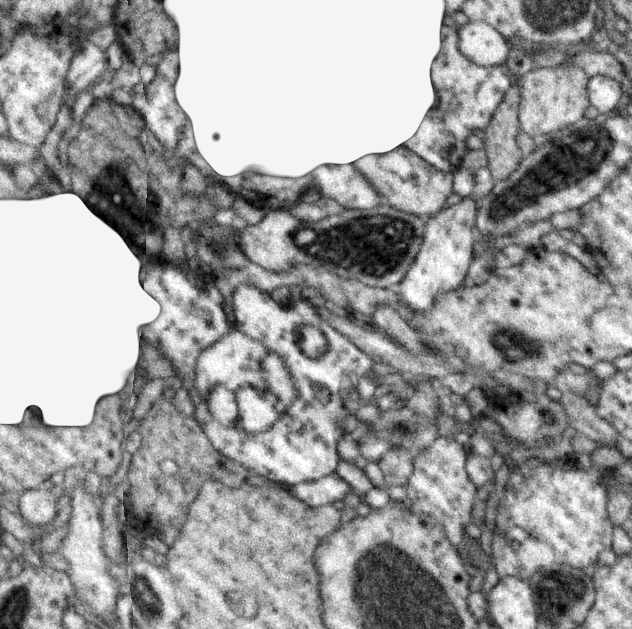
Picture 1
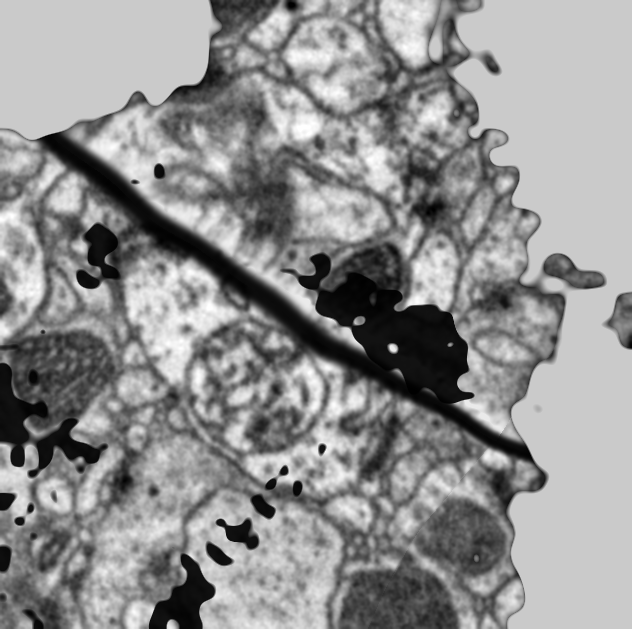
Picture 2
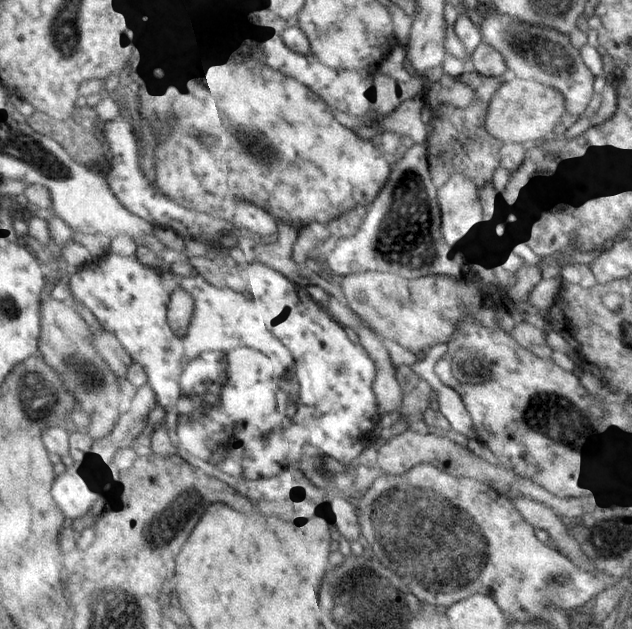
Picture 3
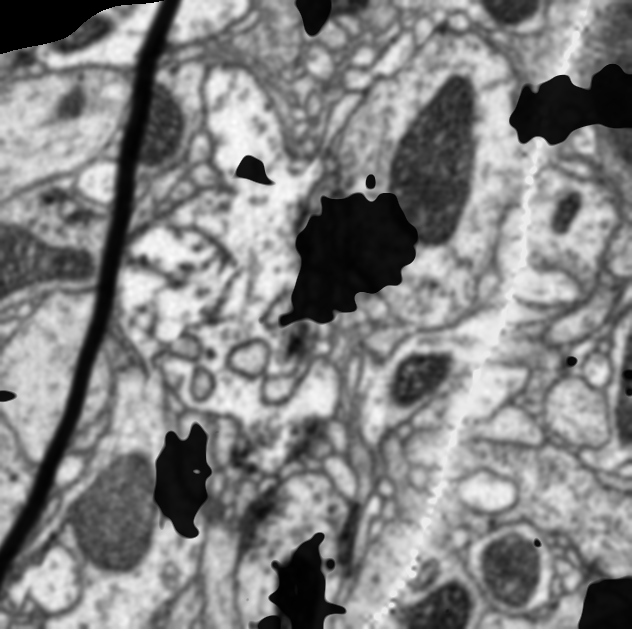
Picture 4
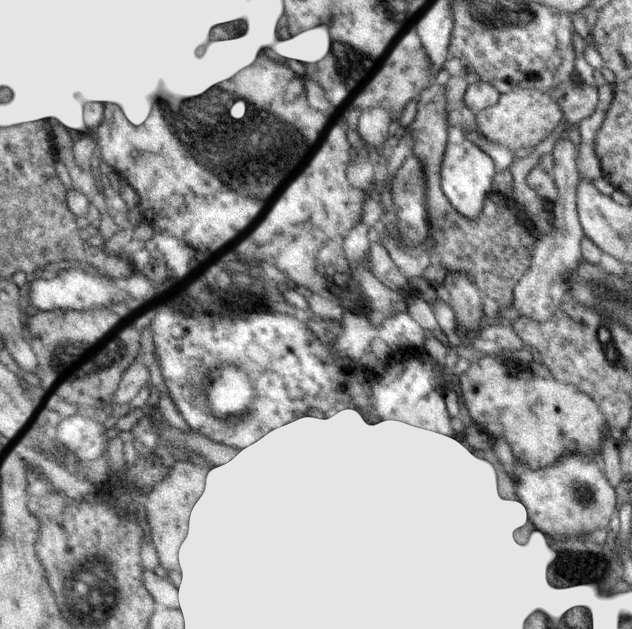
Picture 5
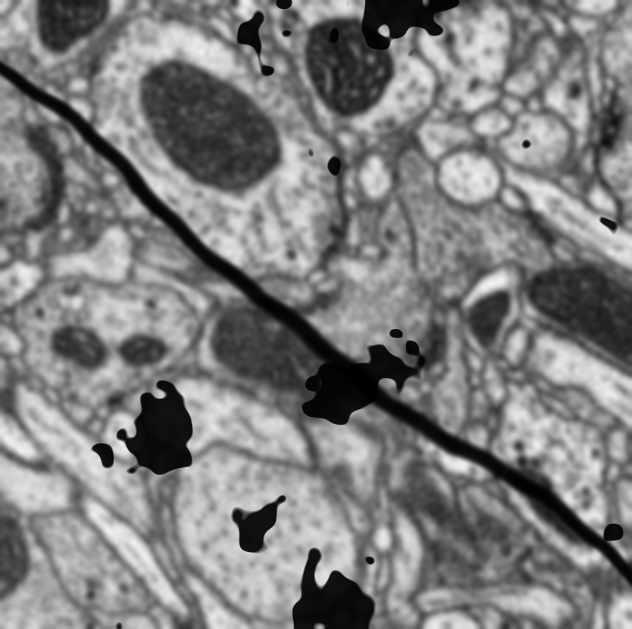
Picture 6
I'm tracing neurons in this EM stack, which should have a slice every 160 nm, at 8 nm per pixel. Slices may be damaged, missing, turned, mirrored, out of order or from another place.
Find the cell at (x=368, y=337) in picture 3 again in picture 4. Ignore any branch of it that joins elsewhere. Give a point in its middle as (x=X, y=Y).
(x=226, y=437)

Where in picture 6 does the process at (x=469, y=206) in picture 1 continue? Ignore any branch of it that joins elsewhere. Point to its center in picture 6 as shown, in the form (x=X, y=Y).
(x=472, y=176)

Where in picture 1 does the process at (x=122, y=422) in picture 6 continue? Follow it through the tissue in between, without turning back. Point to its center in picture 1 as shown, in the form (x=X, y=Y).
(x=38, y=507)

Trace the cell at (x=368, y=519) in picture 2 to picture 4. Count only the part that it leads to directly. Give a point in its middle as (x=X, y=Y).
(x=65, y=472)

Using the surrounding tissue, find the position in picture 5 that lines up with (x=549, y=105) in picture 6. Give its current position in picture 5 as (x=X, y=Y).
(x=544, y=90)

